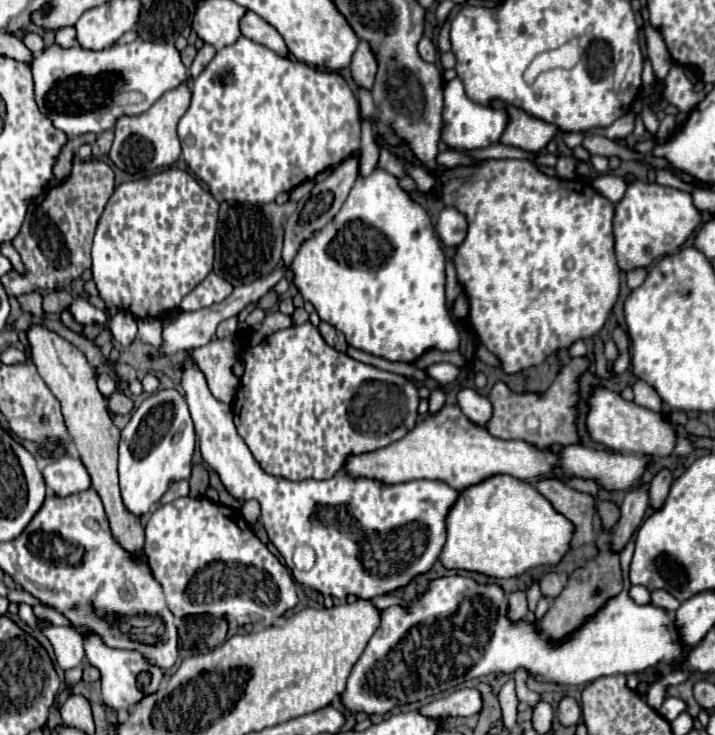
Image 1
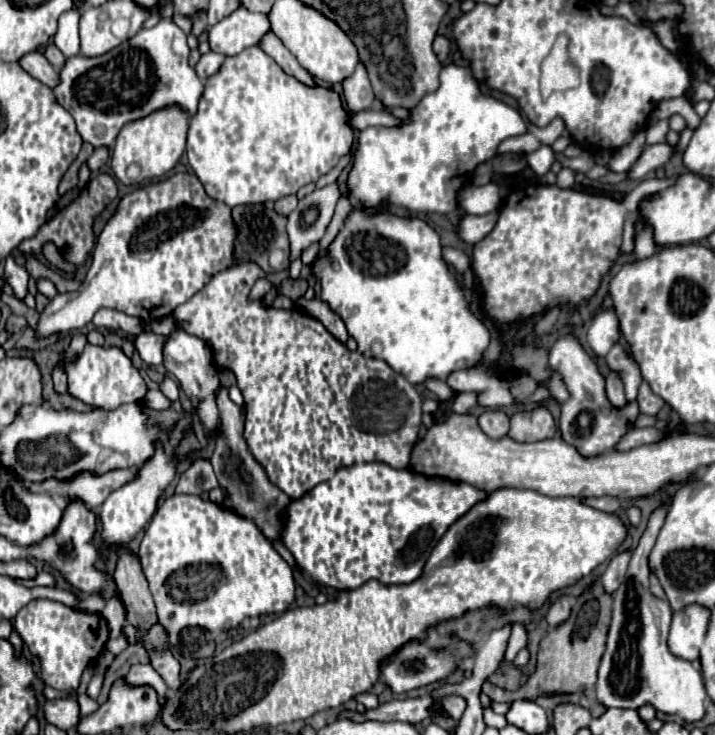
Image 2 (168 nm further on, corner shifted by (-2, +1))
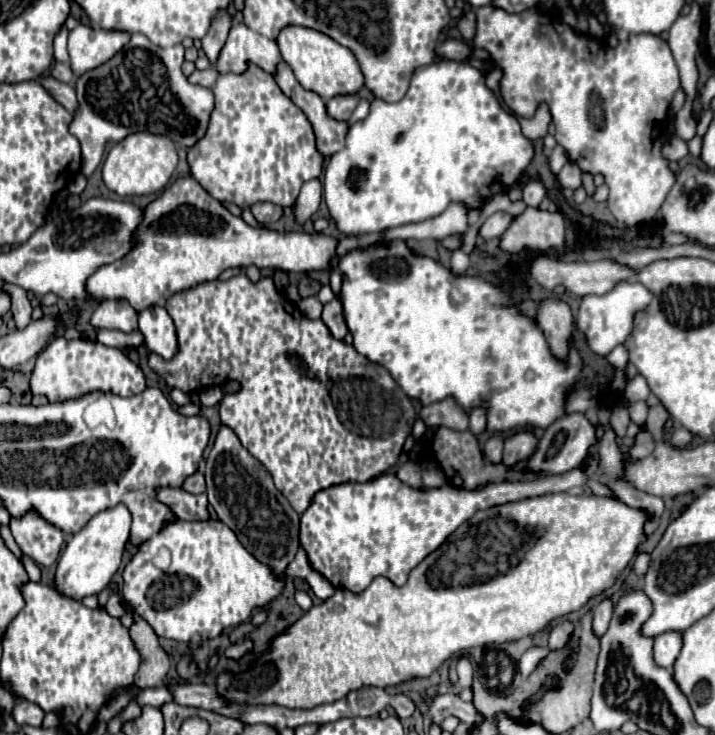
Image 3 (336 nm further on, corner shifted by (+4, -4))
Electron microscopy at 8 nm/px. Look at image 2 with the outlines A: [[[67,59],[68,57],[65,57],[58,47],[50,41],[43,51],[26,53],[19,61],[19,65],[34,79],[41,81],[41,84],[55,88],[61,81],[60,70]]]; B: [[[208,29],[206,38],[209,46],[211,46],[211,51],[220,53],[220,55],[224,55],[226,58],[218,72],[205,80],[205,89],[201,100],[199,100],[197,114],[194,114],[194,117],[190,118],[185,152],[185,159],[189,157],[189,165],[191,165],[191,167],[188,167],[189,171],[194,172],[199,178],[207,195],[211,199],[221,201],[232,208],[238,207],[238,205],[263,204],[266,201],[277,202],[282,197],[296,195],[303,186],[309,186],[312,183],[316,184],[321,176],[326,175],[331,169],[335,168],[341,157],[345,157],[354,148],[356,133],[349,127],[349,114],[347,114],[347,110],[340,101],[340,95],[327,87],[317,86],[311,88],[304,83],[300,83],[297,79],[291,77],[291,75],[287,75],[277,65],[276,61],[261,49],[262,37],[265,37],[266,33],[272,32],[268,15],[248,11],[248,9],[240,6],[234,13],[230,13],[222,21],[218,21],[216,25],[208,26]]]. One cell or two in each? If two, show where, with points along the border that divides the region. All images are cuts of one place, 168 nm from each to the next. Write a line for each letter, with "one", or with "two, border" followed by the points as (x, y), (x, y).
A: two, border (43, 51), (45, 58), (59, 70)
B: two, border (259, 46), (248, 46), (237, 54), (226, 56)

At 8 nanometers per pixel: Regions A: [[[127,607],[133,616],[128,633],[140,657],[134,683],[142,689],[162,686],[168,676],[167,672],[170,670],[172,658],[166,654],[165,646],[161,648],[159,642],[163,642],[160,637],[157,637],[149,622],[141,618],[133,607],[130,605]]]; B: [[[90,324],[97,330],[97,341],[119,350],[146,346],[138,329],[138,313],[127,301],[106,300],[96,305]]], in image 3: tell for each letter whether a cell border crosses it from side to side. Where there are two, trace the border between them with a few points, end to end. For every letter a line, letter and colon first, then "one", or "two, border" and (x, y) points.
A: one
B: two, border (137, 329), (129, 332), (120, 332), (117, 329), (101, 328), (97, 331)

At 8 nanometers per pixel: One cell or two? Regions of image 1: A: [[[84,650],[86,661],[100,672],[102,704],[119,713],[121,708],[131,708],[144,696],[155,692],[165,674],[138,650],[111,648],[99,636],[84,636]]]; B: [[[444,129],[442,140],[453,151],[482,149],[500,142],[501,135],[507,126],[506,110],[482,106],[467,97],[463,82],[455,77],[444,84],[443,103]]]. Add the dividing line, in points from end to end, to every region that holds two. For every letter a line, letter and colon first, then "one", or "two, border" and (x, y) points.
A: one
B: one

